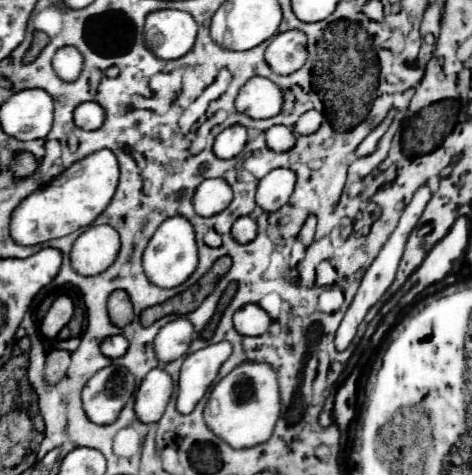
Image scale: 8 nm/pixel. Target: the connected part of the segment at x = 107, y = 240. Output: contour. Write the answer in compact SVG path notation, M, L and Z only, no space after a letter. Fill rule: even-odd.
M91 225L75 241L71 265L81 275L99 275L117 259L119 249L119 233L111 225Z

